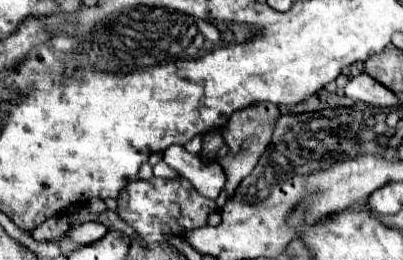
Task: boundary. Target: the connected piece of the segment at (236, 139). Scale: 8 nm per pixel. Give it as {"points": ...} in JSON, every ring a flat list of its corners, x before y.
{"points":[[253,104,249,108,243,108,243,110,235,112,229,118,229,122,225,124,223,138,229,144,229,154,223,156,223,158,219,158,219,164,223,166,225,176,227,176,227,184,225,184,227,188,225,190,227,190,229,196,235,192,235,188,239,186,239,182,247,174,251,174,251,170,255,168,255,164,261,158,263,150,269,146,271,134,275,132,275,122,279,120,279,116,281,116,281,112,279,112,279,108,275,104]]}

